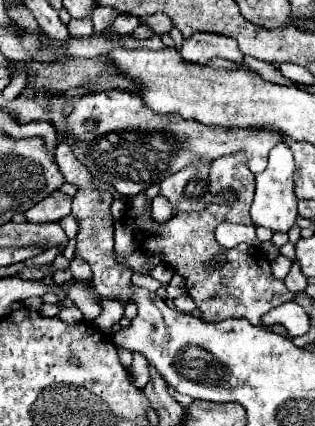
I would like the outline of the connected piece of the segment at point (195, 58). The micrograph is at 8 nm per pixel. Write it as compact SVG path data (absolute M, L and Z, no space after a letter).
M194 34L192 38L184 40L180 56L188 62L196 62L196 64L206 64L210 58L226 58L226 60L234 60L234 62L242 62L244 56L238 50L236 40L228 38L228 36L220 36L220 34Z

